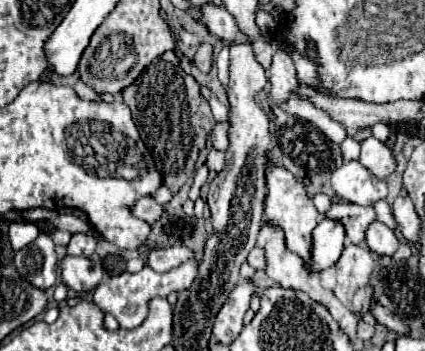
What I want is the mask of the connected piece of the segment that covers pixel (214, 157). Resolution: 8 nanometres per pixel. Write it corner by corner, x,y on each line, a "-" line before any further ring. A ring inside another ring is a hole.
210,150
210,154
208,154
208,160
206,160
206,164
208,164
208,168
210,168
210,172
220,172
222,168
224,168
224,154
220,152
220,150

